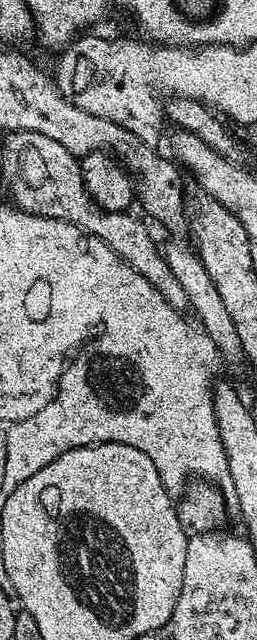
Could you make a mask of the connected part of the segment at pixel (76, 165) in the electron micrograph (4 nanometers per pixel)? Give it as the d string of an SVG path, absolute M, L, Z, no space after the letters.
M34 133L34 151L50 151L50 185L46 189L40 187L38 191L36 189L32 191L32 205L28 205L30 214L78 224L82 231L104 241L130 267L136 269L146 281L157 289L157 292L172 308L179 311L185 310L188 301L183 286L180 285L180 281L177 281L172 269L168 268L159 244L157 247L145 223L134 217L131 212L106 211L97 206L84 185L79 158L69 153L64 145L57 144L52 137Z

